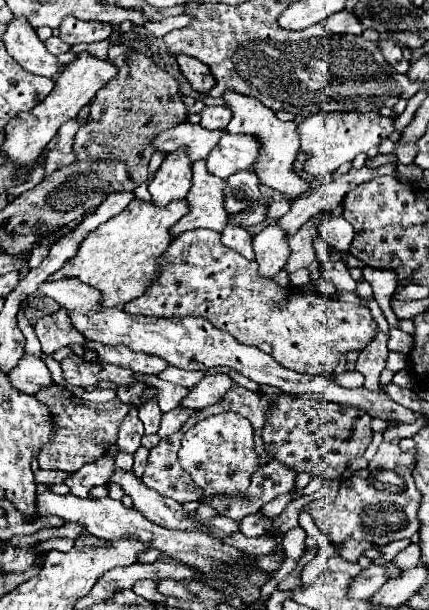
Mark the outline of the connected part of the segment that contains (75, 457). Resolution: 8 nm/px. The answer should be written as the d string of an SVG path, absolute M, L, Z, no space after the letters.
M54 384L48 388L42 388L36 394L36 398L42 404L46 404L50 408L50 412L54 412L54 420L58 424L56 440L48 448L44 448L44 452L40 452L40 456L38 456L40 468L44 468L44 470L76 472L84 464L96 462L100 456L104 456L106 448L118 440L120 424L122 424L124 416L128 414L128 410L134 408L132 404L122 404L122 402L112 402L112 404L104 404L104 406L86 402L84 406L78 406L78 404L70 402L68 390L58 390Z

